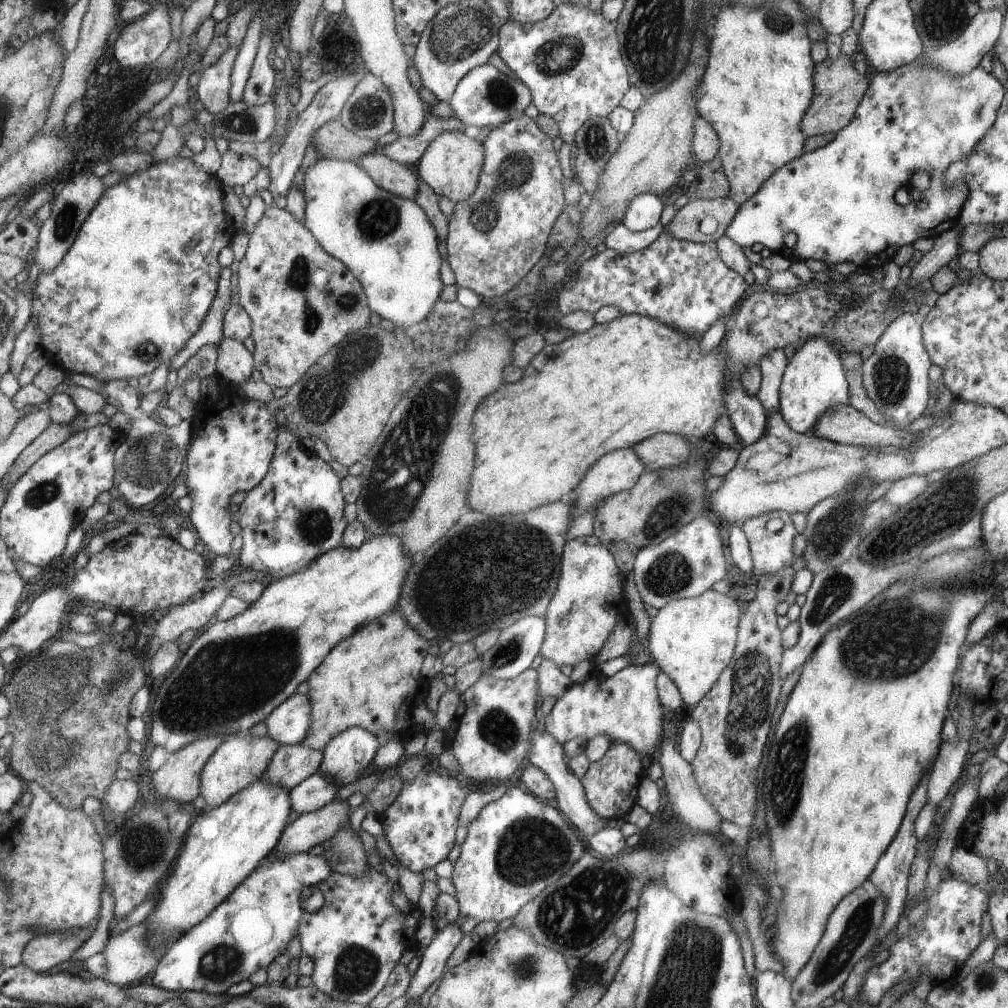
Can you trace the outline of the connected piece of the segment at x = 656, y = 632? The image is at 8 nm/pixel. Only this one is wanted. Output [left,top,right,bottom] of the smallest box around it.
[645,590,741,708]

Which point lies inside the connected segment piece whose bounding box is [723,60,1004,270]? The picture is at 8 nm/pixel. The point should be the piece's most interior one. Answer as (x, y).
(837, 200)

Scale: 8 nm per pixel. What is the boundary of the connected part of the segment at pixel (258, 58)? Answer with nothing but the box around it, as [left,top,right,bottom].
[242,32,273,105]

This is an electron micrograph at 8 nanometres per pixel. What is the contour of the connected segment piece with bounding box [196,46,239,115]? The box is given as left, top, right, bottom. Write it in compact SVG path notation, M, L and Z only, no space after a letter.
M237 46L227 48L215 64L201 70L196 89L198 108L203 108L214 115L229 104L229 74L238 50Z

